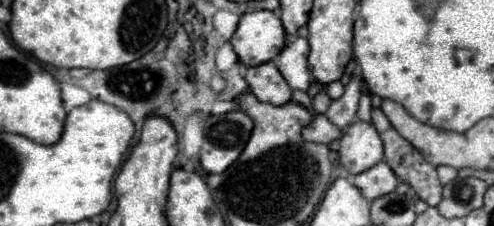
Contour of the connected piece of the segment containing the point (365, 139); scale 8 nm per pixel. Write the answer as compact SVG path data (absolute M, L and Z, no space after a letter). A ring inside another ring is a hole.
M354 121L352 125L348 125L340 139L338 161L350 175L358 175L374 167L382 161L382 157L384 147L376 129L372 129L372 123Z

